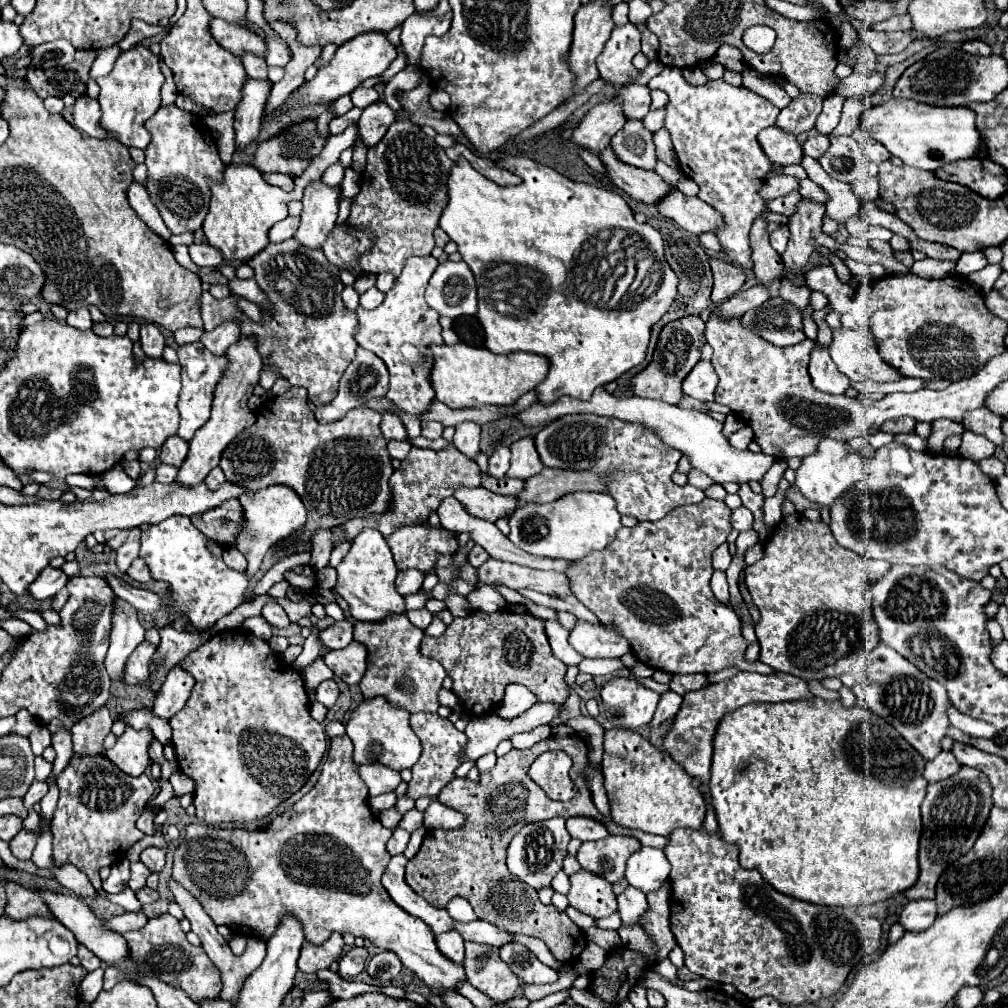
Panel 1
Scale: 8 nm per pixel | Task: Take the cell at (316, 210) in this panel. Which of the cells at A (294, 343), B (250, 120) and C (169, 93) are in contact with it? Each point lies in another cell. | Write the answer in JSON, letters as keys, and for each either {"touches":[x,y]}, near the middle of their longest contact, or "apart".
{"A":{"touches":[305,245]},"B":"apart","C":"apart"}

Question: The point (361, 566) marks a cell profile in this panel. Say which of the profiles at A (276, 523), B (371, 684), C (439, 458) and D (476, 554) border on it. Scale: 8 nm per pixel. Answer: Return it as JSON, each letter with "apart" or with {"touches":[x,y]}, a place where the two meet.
{"A":"apart","B":{"touches":[380,619]},"C":{"touches":[372,528]},"D":"apart"}

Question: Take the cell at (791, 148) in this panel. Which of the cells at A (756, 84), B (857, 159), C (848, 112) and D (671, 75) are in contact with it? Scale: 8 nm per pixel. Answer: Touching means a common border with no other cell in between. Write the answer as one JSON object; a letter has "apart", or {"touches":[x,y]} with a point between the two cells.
{"A":"apart","B":"apart","C":"apart","D":{"touches":[761,146]}}

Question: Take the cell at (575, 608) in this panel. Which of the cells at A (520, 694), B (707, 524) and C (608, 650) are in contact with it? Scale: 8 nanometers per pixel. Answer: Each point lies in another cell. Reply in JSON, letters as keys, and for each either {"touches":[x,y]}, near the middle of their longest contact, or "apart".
{"A":"apart","B":{"touches":[587,607]},"C":{"touches":[588,622]}}

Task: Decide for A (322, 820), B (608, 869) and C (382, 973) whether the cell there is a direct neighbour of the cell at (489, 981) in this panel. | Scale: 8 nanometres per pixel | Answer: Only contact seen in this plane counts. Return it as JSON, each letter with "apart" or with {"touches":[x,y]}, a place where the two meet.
{"A":{"touches":[464,972]},"B":"apart","C":"apart"}

